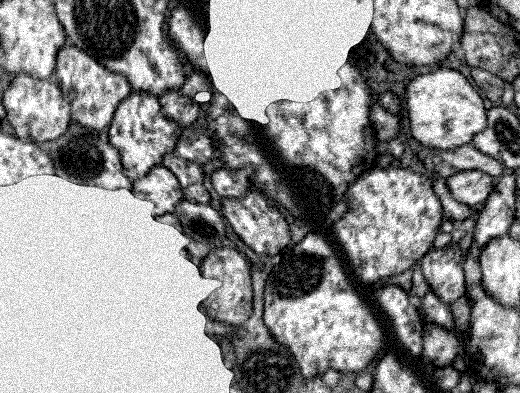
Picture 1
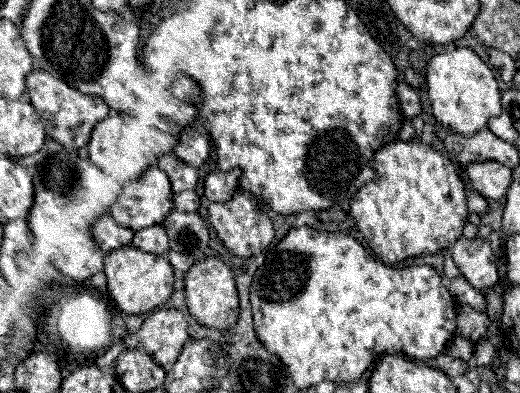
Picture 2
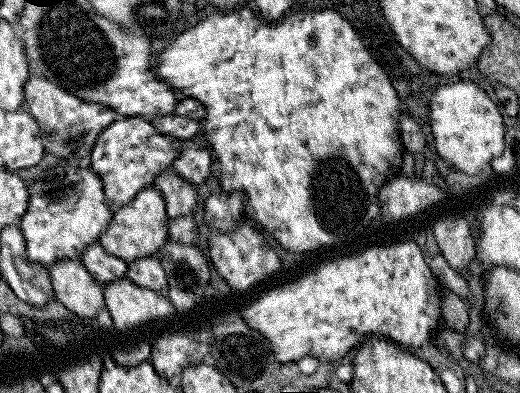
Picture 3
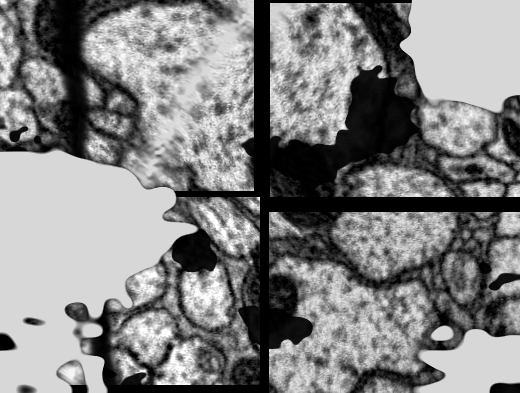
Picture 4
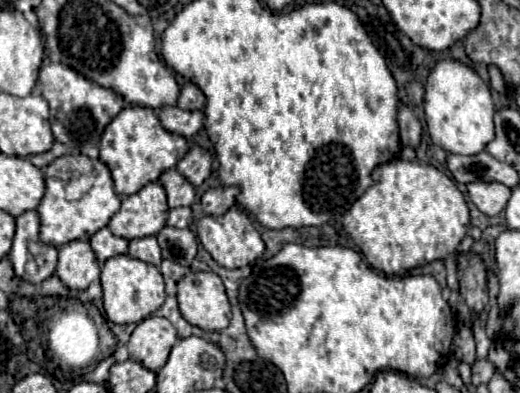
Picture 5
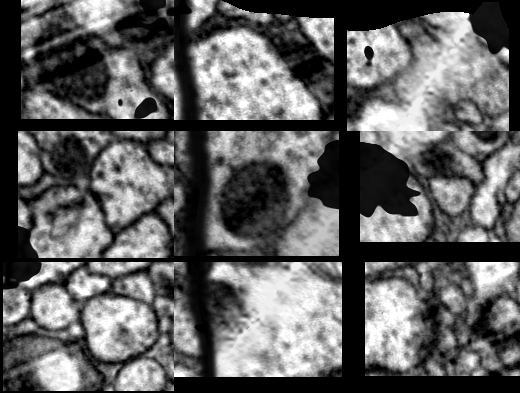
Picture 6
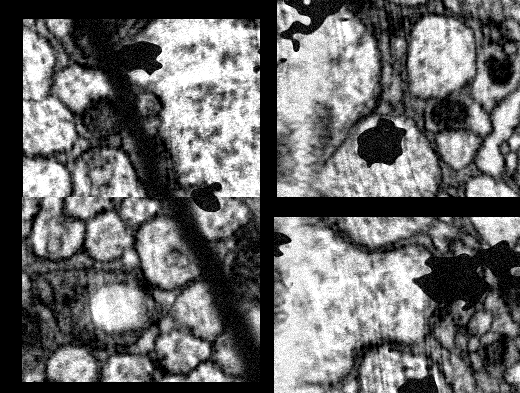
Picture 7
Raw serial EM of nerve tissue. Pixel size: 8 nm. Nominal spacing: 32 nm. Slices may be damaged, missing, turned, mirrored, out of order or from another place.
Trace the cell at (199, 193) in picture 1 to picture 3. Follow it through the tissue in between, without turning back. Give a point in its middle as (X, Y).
(185, 230)

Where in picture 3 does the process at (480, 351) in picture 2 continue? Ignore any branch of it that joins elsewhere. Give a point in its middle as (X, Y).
(474, 351)

